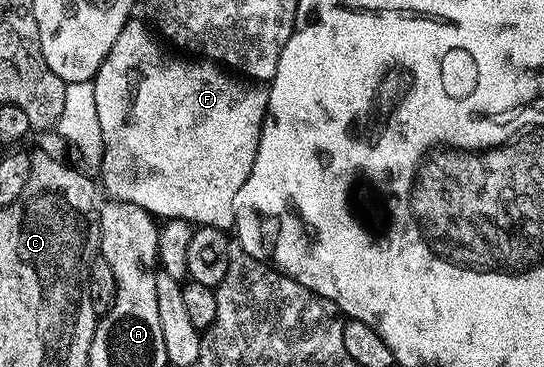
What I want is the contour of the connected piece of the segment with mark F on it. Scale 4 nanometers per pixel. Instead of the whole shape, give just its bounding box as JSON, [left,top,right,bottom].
[93,17,268,232]

